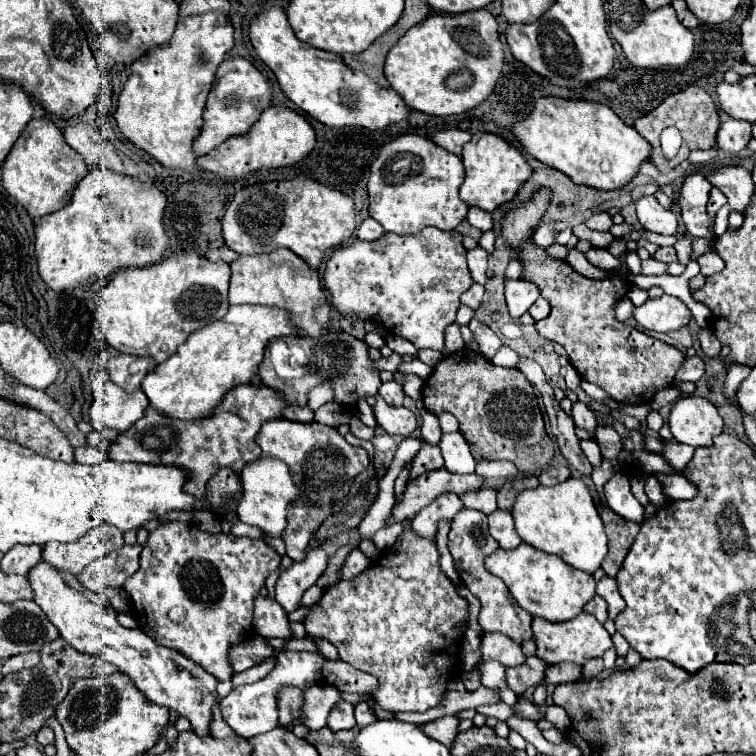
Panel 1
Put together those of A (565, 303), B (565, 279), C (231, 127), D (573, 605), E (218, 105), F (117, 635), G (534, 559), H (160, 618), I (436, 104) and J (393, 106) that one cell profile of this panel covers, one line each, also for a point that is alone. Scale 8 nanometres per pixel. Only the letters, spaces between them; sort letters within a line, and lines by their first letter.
A B
C E
D G
F
H
I
J

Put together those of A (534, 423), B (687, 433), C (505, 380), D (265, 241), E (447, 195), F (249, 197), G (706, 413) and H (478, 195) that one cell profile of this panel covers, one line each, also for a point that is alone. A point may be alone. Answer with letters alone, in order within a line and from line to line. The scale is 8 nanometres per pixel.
A C
B G
D F
E
H

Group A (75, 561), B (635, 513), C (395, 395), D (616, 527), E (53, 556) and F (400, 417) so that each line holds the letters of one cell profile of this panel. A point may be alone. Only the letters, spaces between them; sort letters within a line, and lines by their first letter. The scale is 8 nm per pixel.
A E
B
C
D
F

